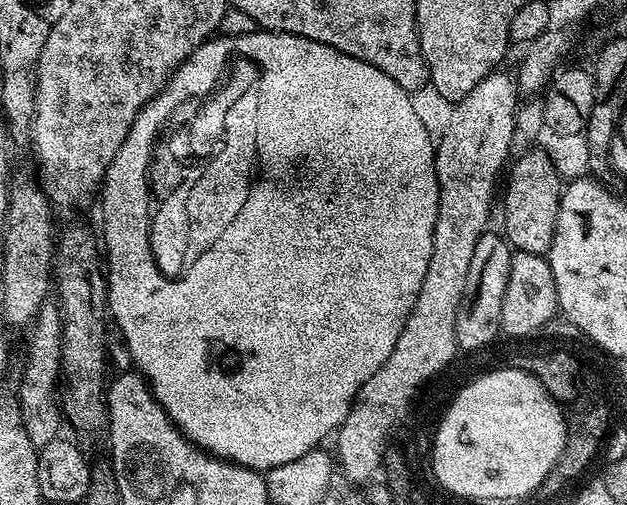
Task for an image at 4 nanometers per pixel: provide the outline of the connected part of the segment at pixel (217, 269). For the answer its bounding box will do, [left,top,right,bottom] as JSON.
[106,30,438,470]

